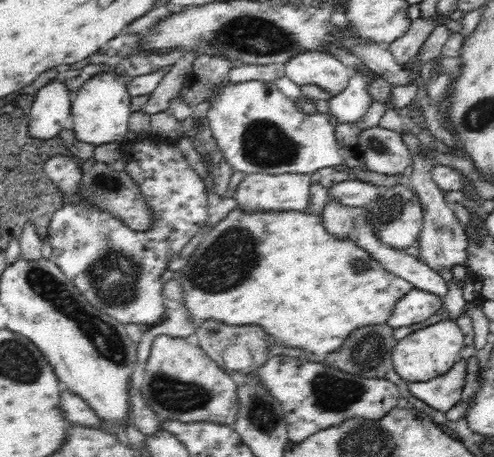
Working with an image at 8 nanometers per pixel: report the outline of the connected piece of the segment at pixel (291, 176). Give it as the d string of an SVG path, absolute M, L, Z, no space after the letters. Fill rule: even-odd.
M300 172L248 174L234 197L238 206L262 210L303 210L312 204L312 175Z

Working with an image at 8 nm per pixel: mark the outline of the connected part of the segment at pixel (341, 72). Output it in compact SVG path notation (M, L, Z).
M306 52L284 65L285 76L298 85L317 86L328 99L344 94L353 75L351 68L330 54Z

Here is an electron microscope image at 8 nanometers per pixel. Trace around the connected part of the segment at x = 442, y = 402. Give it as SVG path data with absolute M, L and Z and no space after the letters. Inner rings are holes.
M458 360L448 372L424 382L410 382L410 394L429 406L448 412L462 400L464 386L468 384L468 360Z

